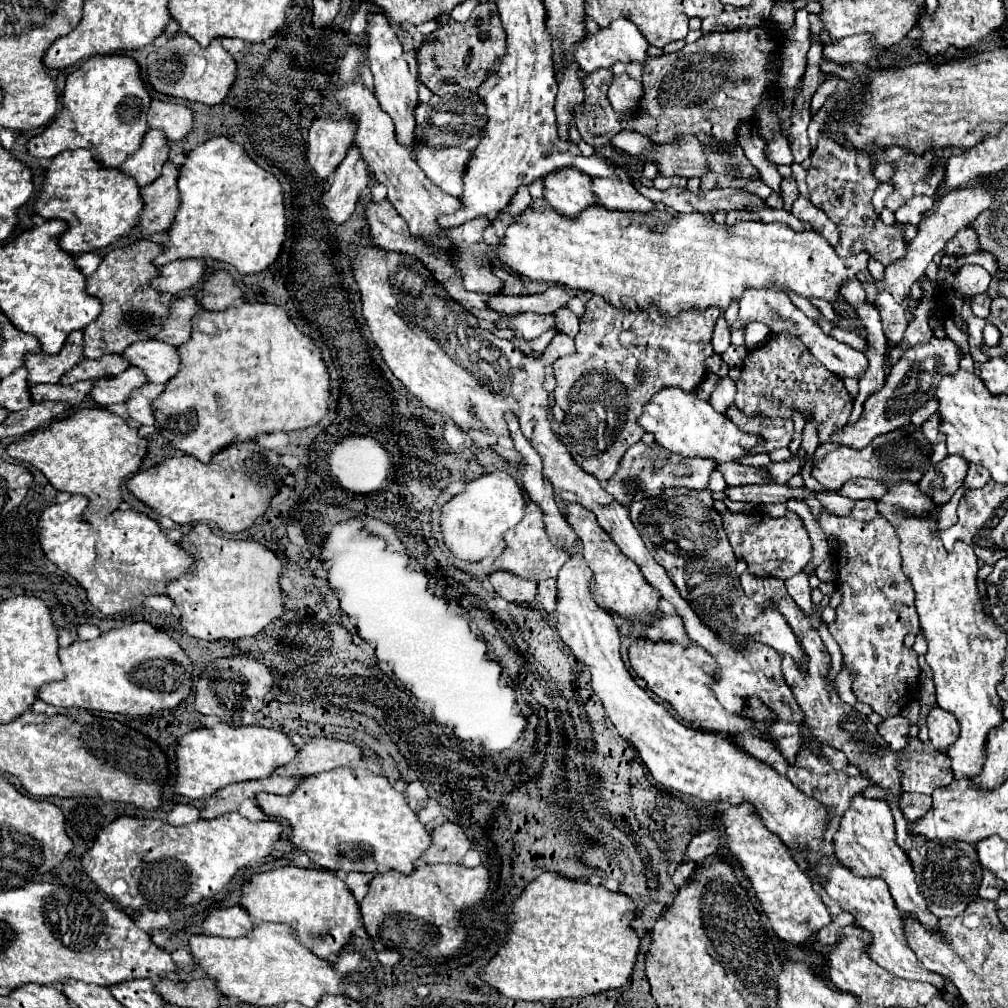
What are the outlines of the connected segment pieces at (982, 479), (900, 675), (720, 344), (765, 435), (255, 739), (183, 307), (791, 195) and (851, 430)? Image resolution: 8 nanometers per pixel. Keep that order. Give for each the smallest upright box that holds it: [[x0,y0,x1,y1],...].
[[964,463,992,489],[818,499,920,719],[712,317,730,353],[726,403,794,453],[176,723,296,799],[154,295,200,347],[781,177,799,212],[830,337,960,449]]

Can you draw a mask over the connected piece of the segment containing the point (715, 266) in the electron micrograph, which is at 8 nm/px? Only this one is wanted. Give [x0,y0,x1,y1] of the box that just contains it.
[494,199,868,317]

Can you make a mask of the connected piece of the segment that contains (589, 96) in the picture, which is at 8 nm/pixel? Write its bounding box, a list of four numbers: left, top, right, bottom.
[574,69,620,149]

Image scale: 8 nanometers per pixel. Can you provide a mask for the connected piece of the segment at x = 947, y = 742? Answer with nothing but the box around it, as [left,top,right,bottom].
[926,707,958,751]

